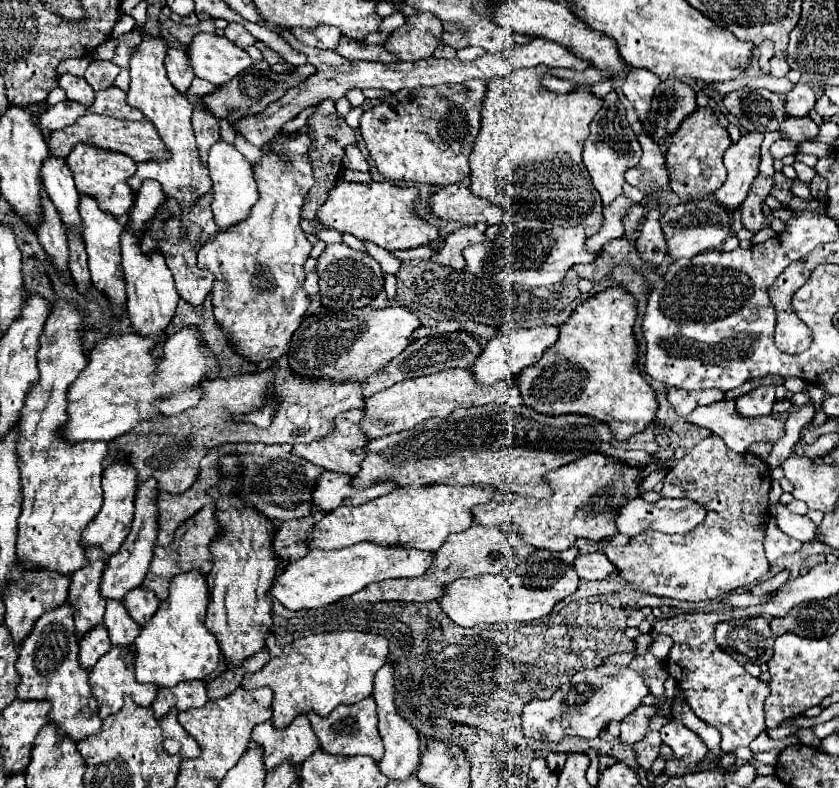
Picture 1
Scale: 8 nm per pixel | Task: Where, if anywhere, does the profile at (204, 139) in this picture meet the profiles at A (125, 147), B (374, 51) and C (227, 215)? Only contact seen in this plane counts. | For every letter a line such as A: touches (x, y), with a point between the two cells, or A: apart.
A: apart
B: apart
C: touches (208, 152)

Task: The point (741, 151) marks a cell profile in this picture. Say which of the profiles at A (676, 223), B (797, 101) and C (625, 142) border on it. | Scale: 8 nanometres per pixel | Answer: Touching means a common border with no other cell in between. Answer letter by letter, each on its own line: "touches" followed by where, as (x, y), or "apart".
A: touches (720, 206)
B: apart
C: apart

